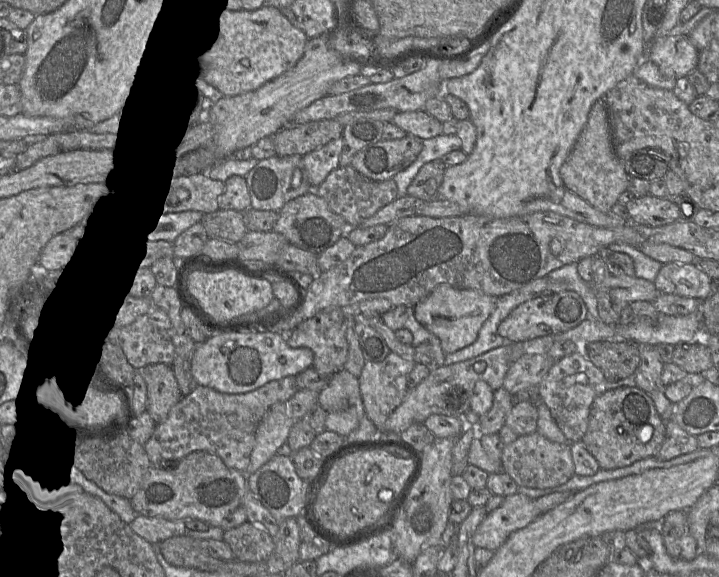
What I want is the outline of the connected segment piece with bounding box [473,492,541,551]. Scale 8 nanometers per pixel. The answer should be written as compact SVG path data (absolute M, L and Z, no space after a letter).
M517 492L506 496L501 505L488 512L480 523L473 535L473 544L475 547L496 551L513 532L529 525L539 514L541 513L536 506L535 500L527 495Z

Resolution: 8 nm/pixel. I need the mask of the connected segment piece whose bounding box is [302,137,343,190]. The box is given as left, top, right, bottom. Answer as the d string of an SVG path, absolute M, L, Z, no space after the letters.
M335 139L321 148L302 156L304 170L313 189L316 189L334 169L338 168L343 139Z

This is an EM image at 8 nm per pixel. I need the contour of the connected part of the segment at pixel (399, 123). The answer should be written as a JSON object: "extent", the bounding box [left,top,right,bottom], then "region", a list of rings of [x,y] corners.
{"extent":[391,110,443,140],"region":[[[424,110],[397,112],[391,122],[409,136],[422,140],[443,134],[442,123]]]}

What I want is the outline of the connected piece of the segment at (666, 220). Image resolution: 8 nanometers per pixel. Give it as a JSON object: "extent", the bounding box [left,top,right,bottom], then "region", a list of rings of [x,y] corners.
{"extent":[626,196,681,227],"region":[[[645,196],[633,198],[626,204],[631,223],[648,227],[660,227],[681,219],[679,207],[671,198]]]}

